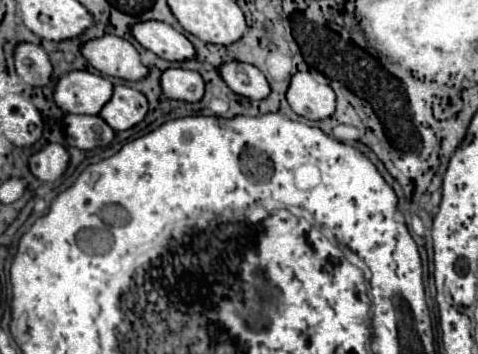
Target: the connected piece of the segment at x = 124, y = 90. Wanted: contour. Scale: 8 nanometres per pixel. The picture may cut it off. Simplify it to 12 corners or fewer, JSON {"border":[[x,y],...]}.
{"border":[[115,85],[99,113],[115,131],[137,125],[147,115],[145,95]]}

